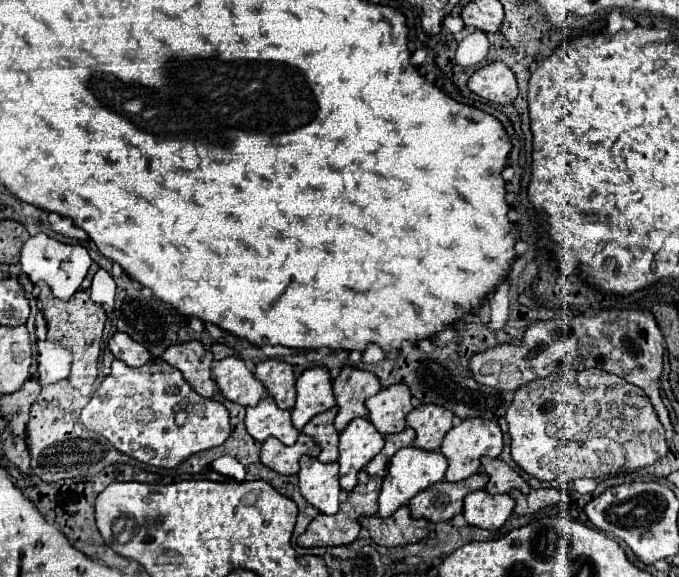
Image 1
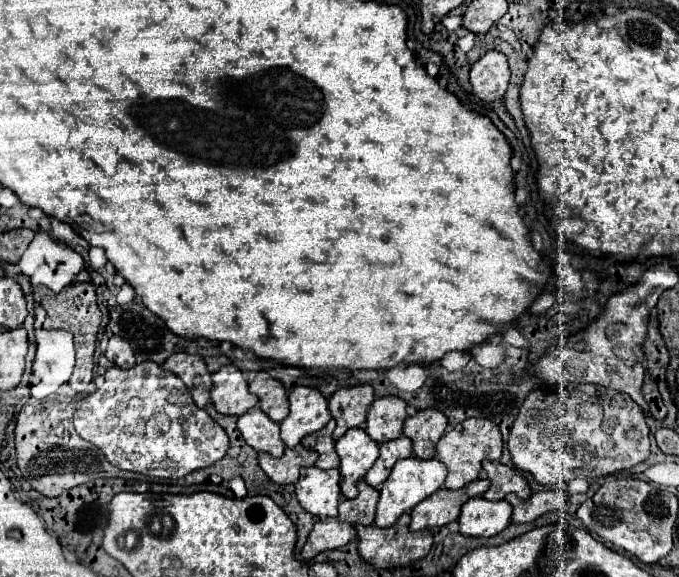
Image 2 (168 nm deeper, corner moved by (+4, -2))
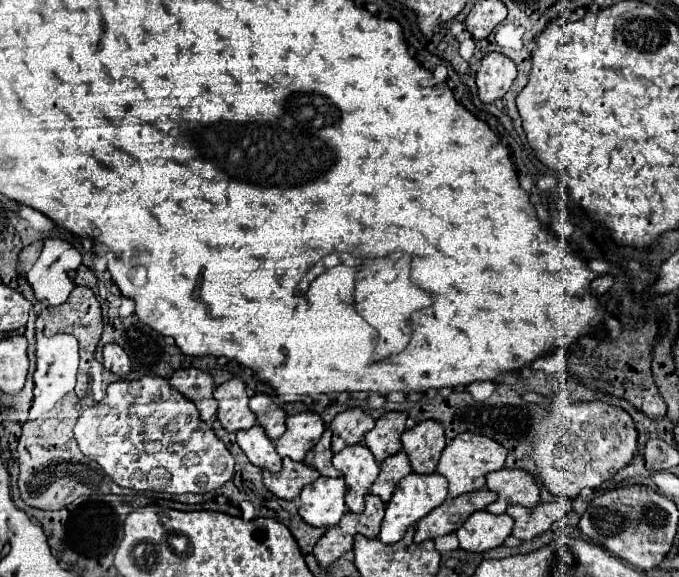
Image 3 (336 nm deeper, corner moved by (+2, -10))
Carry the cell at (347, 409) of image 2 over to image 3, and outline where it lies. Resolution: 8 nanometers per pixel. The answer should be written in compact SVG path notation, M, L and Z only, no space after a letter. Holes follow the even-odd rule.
M348 408L346 412L338 414L330 424L334 438L332 438L332 452L340 452L350 444L360 444L364 434L372 430L374 418L360 408Z

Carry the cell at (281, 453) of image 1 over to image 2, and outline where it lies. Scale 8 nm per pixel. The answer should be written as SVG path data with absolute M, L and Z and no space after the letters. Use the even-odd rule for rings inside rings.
M298 444L294 448L286 448L280 458L270 458L270 454L258 454L260 468L272 478L276 484L294 484L300 476L302 466L314 466L316 452Z

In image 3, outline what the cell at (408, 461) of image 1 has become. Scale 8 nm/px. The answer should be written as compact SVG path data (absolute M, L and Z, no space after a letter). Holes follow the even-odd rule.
M438 472L434 474L408 474L406 478L402 478L398 482L396 494L392 496L392 500L386 504L386 516L382 520L382 530L378 540L384 544L396 544L408 526L416 524L420 518L424 518L430 510L434 510L436 506L440 506L448 496L448 480L444 480L444 476L440 476Z

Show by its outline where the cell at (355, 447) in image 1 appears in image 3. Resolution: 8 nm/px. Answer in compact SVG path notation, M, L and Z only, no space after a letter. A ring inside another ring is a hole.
M354 444L346 446L342 452L334 454L334 468L344 474L348 492L346 504L350 512L362 514L364 512L364 496L368 494L374 478L378 476L380 468L368 446Z

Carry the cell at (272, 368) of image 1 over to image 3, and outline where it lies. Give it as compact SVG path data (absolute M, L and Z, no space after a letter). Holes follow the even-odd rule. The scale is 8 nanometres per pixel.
M266 394L252 396L250 398L250 410L256 414L258 424L264 428L264 432L270 440L278 440L284 434L286 414L282 408L278 408L274 404L274 400L270 396L266 396Z

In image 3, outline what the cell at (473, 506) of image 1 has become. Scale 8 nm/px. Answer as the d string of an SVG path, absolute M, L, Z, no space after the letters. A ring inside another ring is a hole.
M486 510L474 512L458 530L460 548L466 552L486 552L500 546L514 526L514 520L508 514L490 514Z

